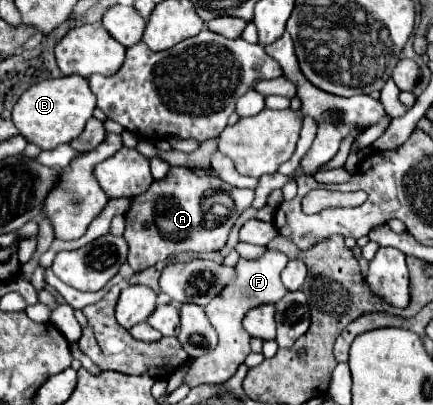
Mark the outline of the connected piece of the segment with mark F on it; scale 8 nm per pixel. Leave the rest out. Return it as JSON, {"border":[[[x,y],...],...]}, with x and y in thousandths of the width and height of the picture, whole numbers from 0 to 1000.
{"border":[[[619,615],[600,640],[587,640],[587,644],[554,640],[550,644],[545,694],[531,699],[503,733],[494,733],[476,753],[476,778],[480,778],[490,807],[499,812],[508,842],[494,867],[485,867],[448,891],[443,911],[425,931],[425,946],[434,946],[439,956],[467,951],[467,946],[499,951],[499,946],[527,941],[545,921],[550,901],[564,896],[564,886],[577,877],[577,827],[559,807],[559,788],[577,758],[587,758],[596,748],[637,748],[661,728],[665,714],[647,694],[647,674],[661,659],[661,649],[665,649],[665,635],[656,635],[647,620],[628,620],[628,615]]]}

